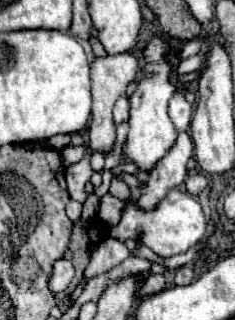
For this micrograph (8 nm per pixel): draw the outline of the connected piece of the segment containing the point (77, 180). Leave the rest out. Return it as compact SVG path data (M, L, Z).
M88 147L88 149L86 149L86 155L82 157L82 161L76 163L76 165L70 165L70 167L66 169L68 193L70 193L70 197L72 197L74 201L80 201L80 203L86 199L84 185L88 183L88 179L90 179L90 175L92 175L92 167L88 165L92 153L94 153L94 151Z

